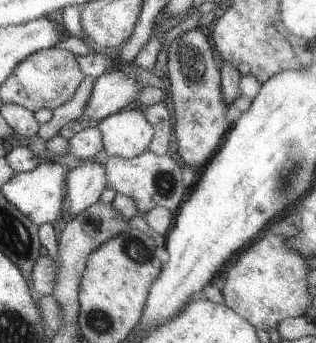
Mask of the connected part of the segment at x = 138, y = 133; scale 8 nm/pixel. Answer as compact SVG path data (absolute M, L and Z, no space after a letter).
M121 109L99 121L97 129L103 137L103 157L119 159L133 159L145 153L155 131L143 109Z

